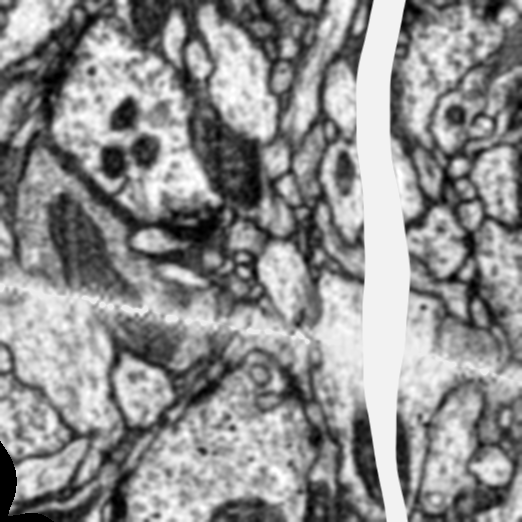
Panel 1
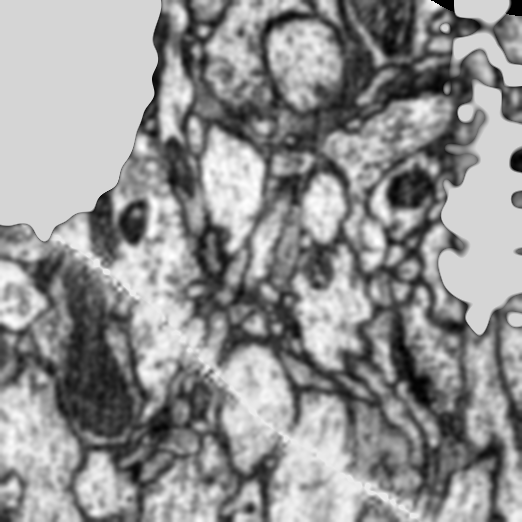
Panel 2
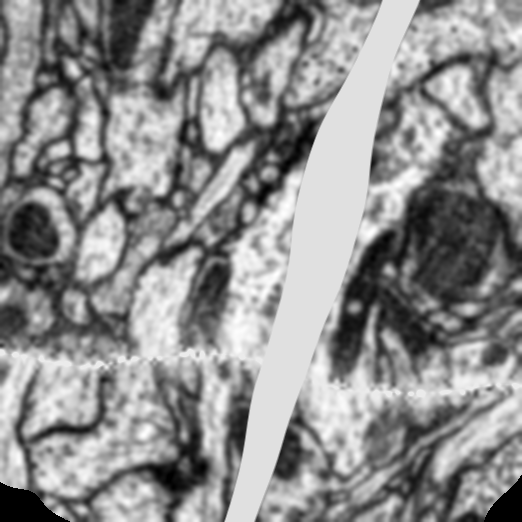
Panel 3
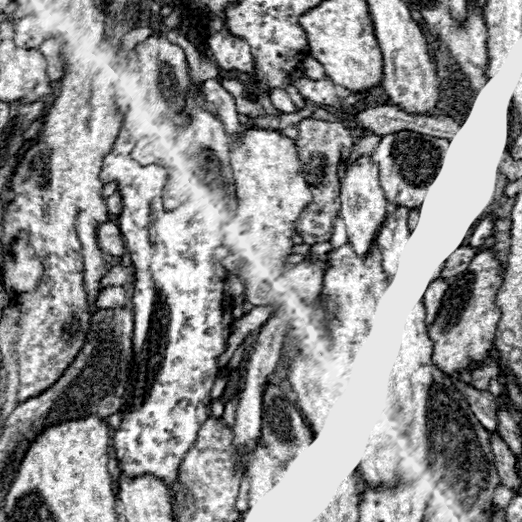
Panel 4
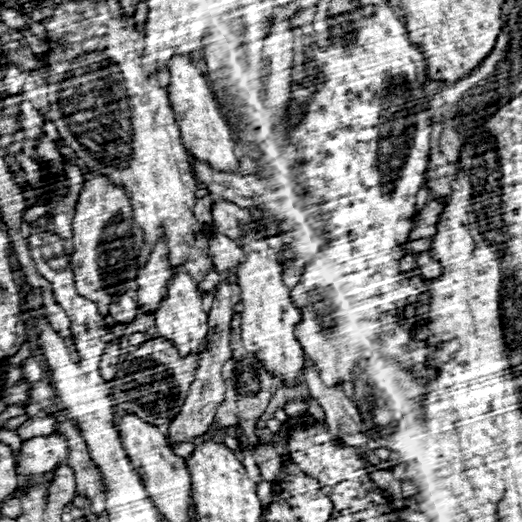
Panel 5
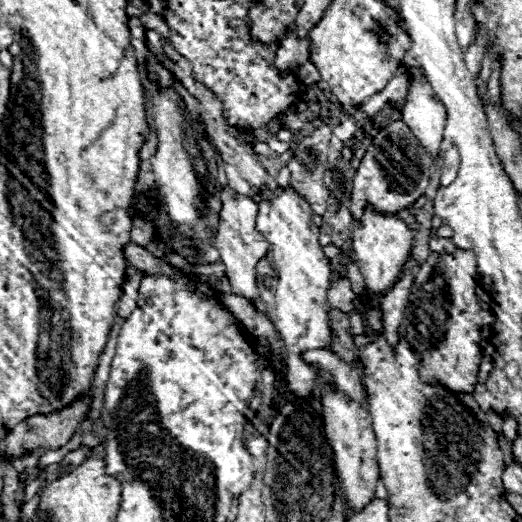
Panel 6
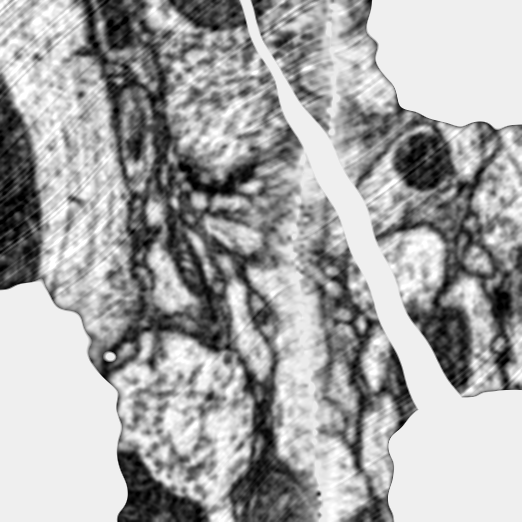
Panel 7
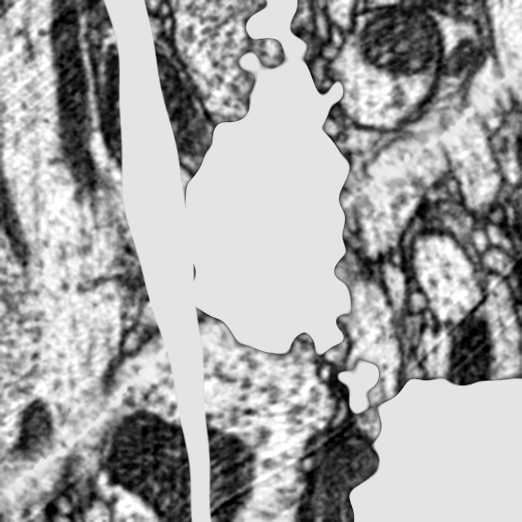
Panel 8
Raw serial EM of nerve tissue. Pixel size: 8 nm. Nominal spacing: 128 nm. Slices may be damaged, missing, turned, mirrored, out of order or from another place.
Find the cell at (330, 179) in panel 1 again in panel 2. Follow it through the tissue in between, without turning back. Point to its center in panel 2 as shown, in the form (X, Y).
(330, 316)

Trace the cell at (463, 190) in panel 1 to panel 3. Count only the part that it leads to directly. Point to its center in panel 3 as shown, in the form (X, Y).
(55, 168)

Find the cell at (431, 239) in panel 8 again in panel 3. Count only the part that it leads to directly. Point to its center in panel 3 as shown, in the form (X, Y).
(102, 239)

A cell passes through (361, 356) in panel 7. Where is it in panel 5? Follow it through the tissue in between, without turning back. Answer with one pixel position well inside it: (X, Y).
(151, 278)

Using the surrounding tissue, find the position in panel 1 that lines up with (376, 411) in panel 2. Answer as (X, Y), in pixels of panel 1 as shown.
(455, 335)

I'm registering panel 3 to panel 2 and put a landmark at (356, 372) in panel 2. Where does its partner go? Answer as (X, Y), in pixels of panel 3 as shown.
(135, 115)

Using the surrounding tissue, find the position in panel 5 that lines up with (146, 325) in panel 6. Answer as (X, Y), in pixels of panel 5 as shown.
(392, 187)

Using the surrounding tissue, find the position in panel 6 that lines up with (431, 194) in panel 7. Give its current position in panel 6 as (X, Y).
(408, 199)

